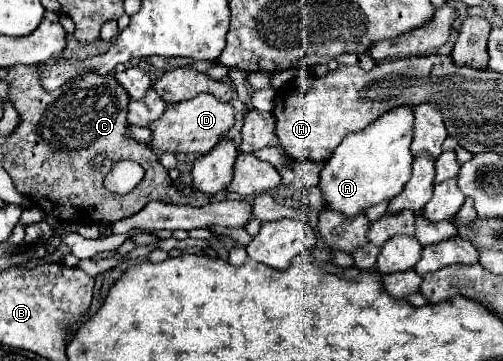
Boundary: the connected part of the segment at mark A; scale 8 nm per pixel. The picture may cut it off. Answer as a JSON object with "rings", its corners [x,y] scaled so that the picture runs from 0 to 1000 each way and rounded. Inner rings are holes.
{"rings":[[[797,296],[757,319],[734,357],[690,374],[638,468],[630,518],[642,546],[642,573],[674,584],[686,601],[706,601],[742,568],[789,546],[817,490],[817,341],[821,302]]]}

